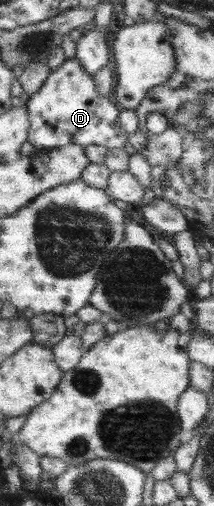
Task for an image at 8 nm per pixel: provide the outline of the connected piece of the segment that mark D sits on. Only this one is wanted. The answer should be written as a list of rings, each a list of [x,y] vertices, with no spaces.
[[[75,56],[67,59],[27,102],[31,119],[28,142],[37,150],[74,145],[101,145],[108,149],[123,147],[130,133],[123,130],[119,105],[97,90],[95,79]]]

